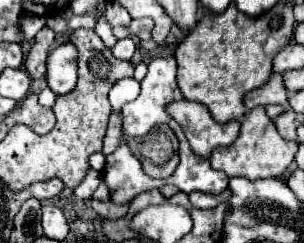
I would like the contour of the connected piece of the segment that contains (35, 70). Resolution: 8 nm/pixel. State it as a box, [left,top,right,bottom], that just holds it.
[24,26,55,80]

